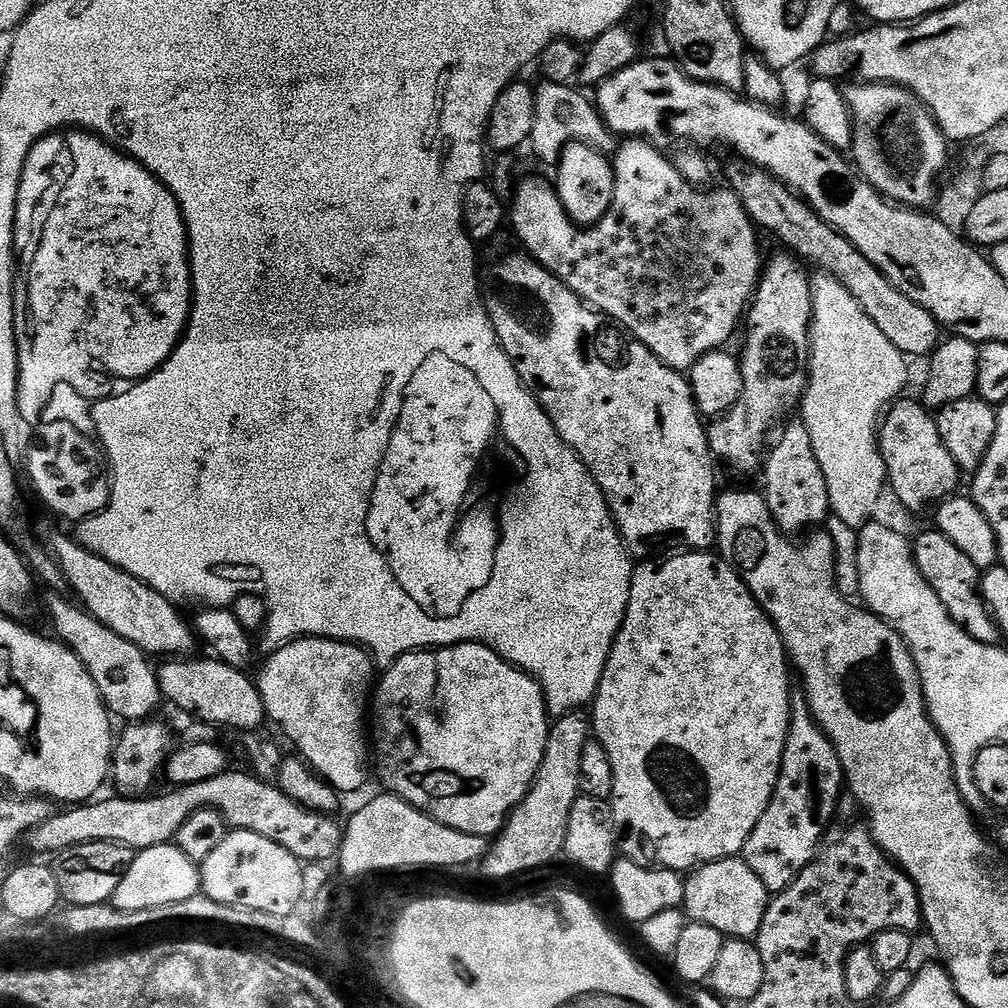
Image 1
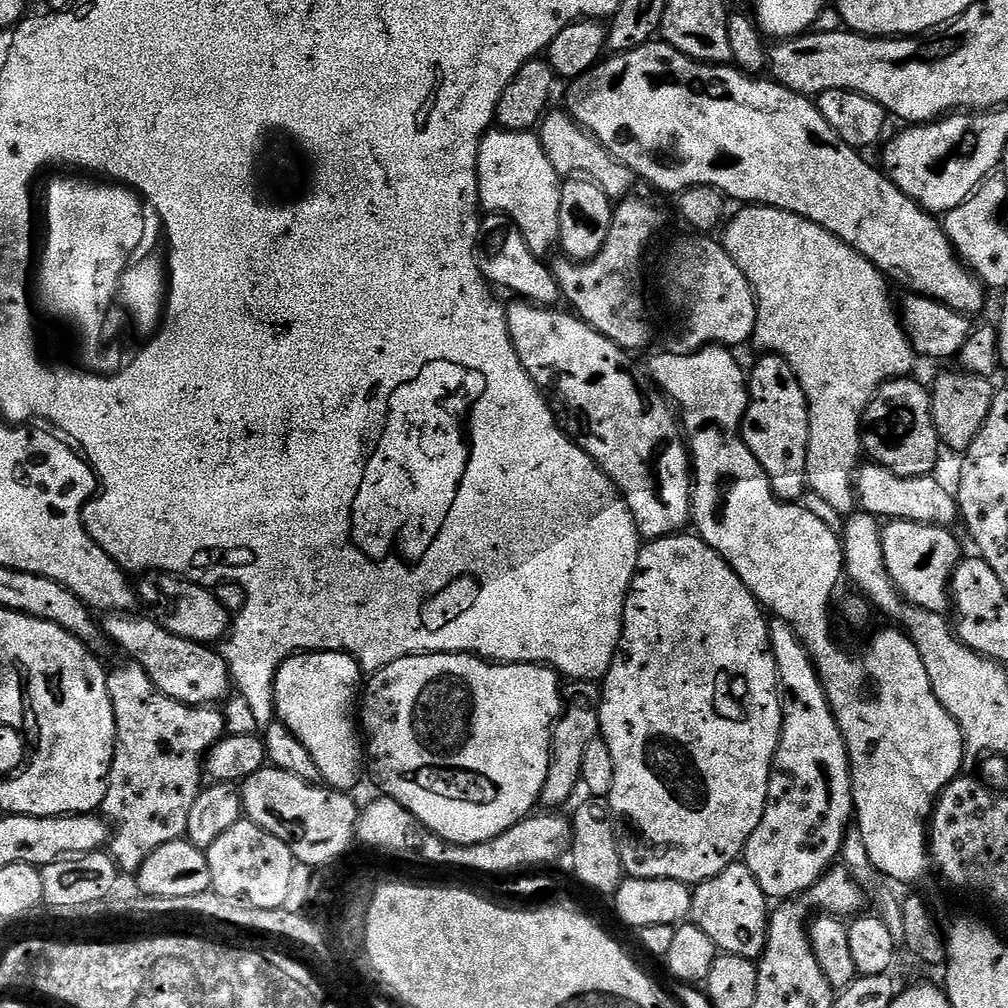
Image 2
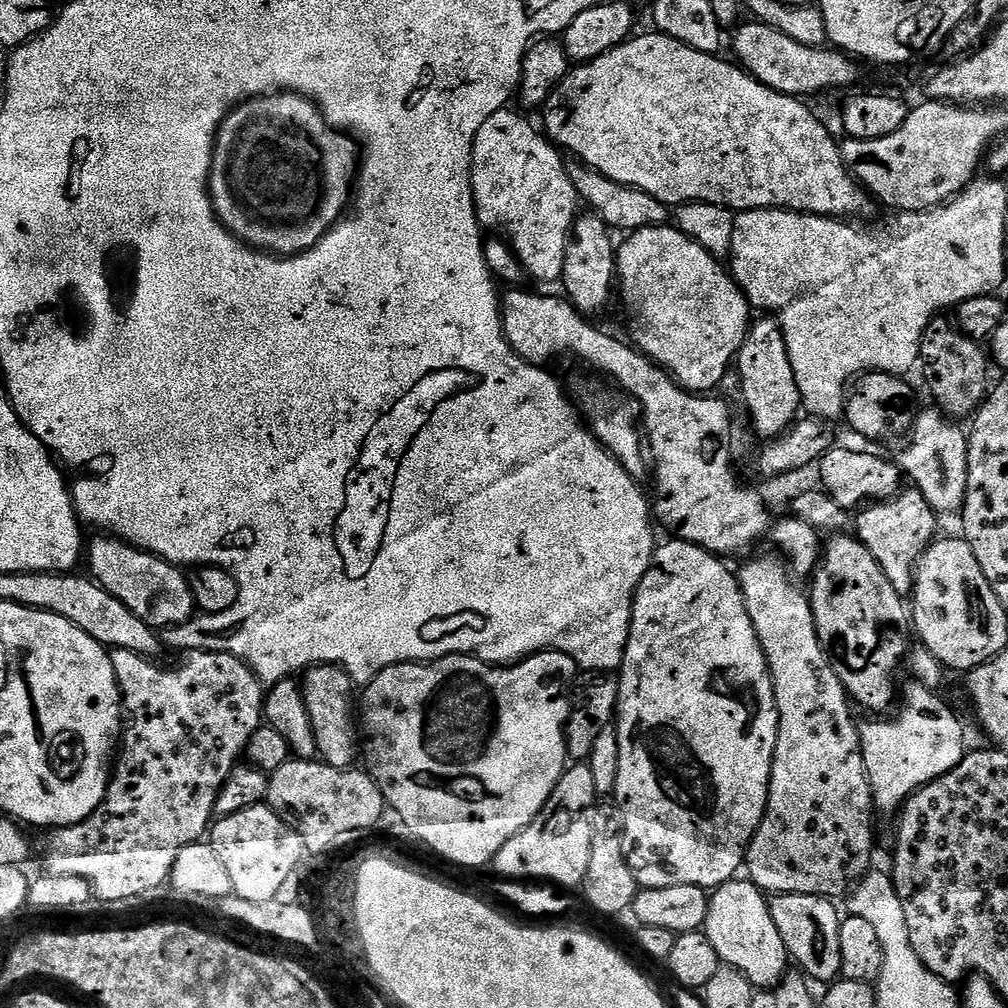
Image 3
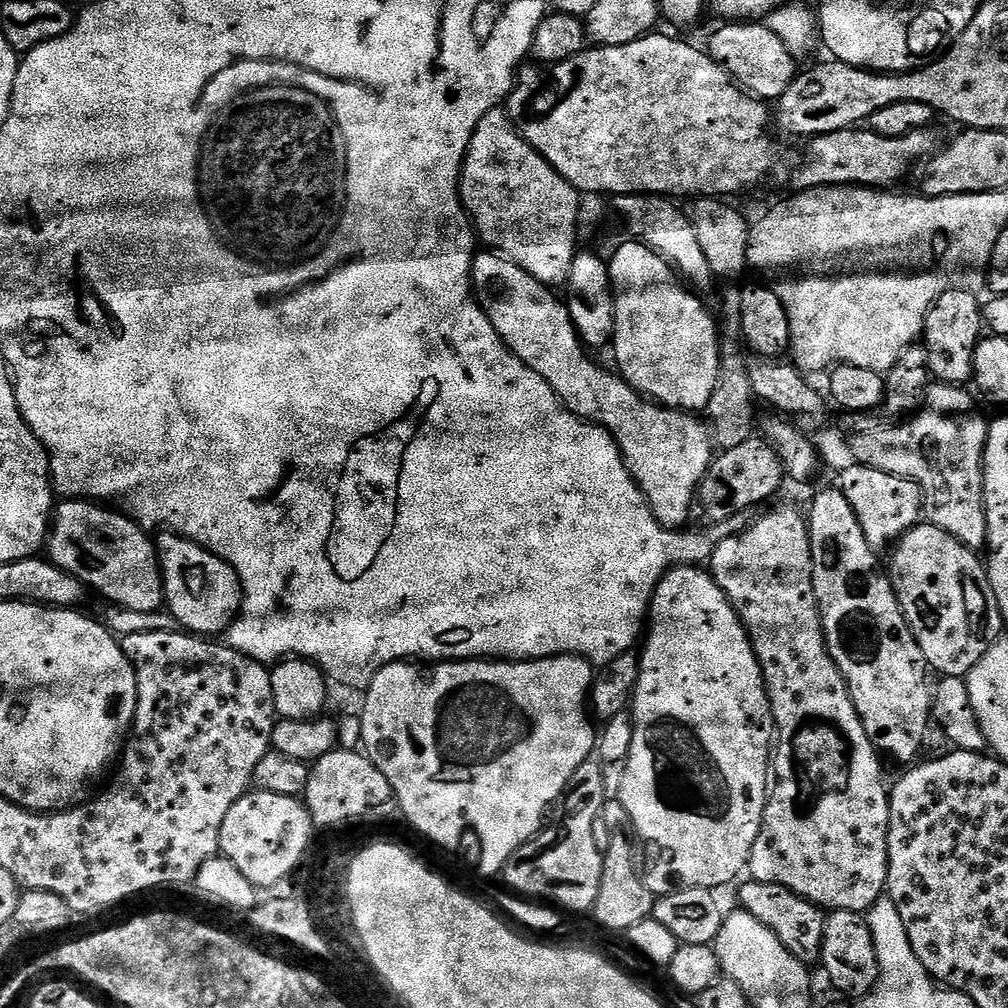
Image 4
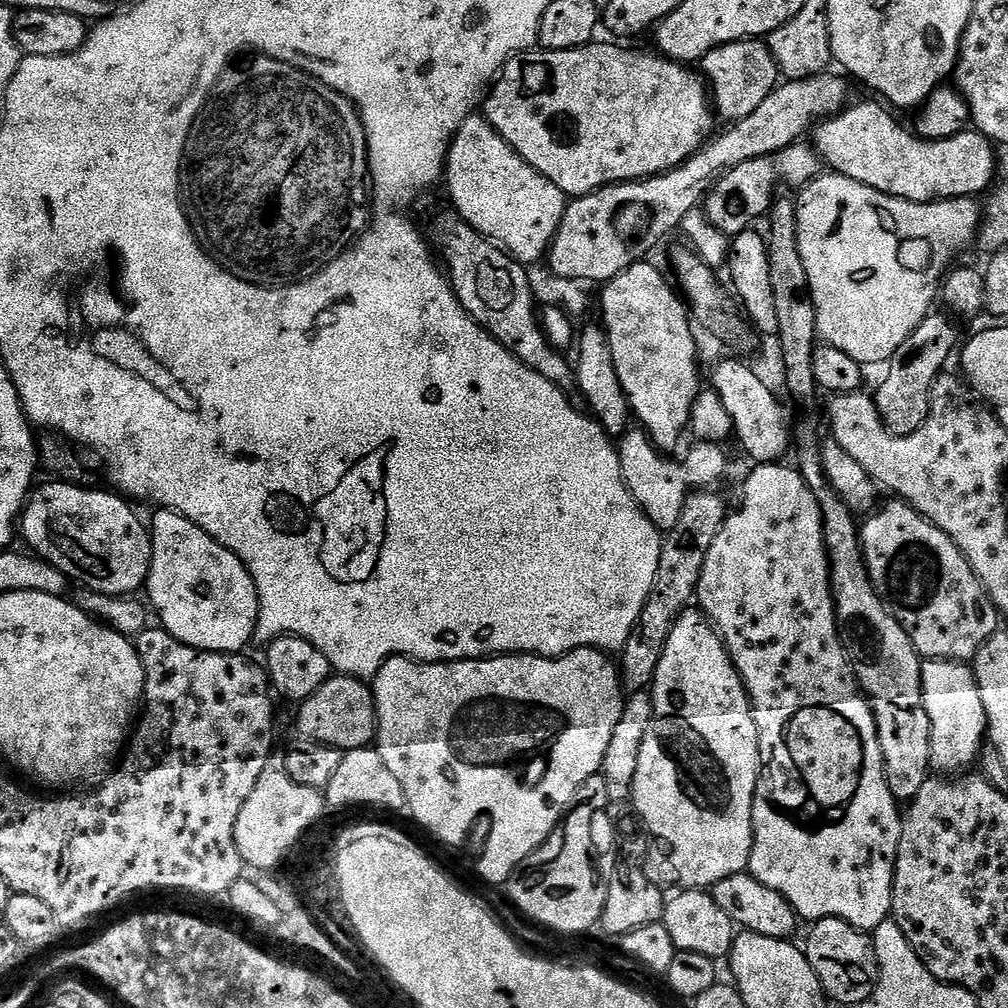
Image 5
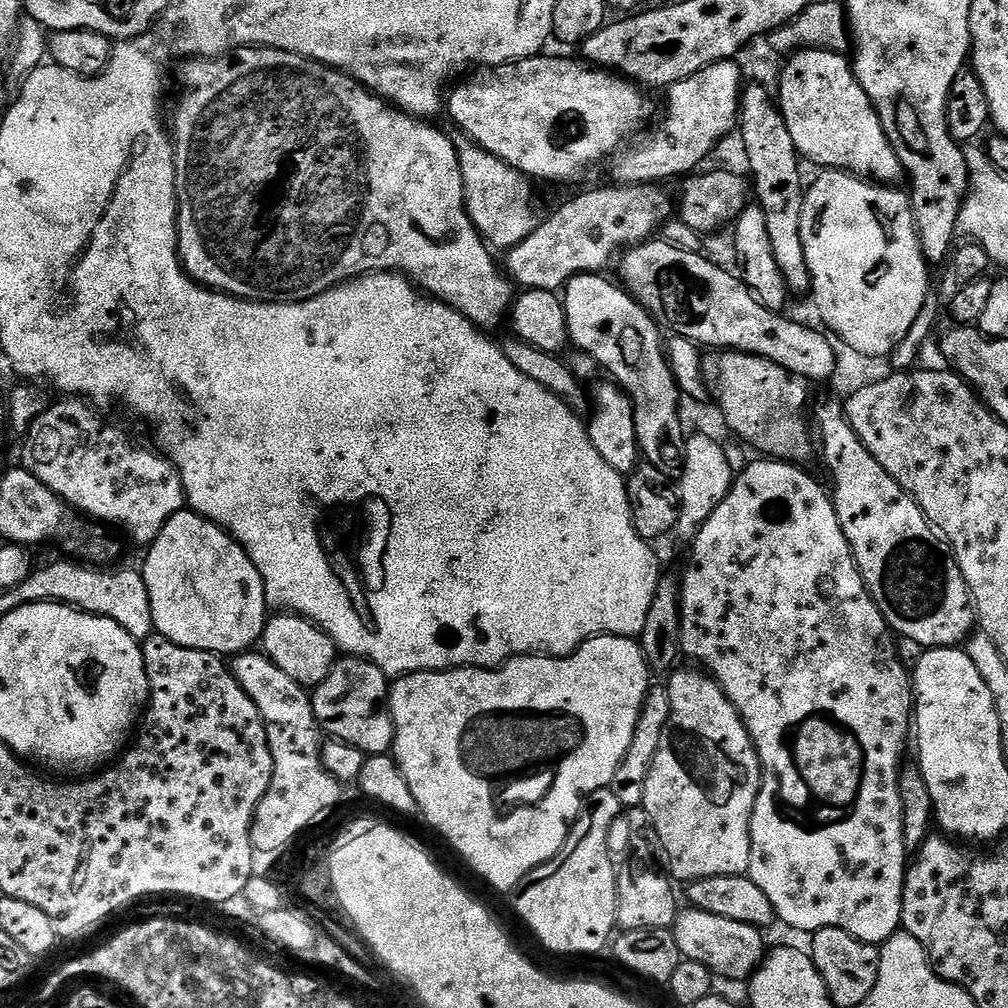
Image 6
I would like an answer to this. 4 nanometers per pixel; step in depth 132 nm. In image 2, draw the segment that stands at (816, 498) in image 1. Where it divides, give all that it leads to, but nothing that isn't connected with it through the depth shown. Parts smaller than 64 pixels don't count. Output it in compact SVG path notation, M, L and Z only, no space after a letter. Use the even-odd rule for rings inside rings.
M775 354L761 357L752 372L750 368L747 377L748 409L744 421L740 423L740 434L770 478L770 486L776 497L785 502L796 502L803 492L809 491L806 458L810 422L806 394L784 357Z

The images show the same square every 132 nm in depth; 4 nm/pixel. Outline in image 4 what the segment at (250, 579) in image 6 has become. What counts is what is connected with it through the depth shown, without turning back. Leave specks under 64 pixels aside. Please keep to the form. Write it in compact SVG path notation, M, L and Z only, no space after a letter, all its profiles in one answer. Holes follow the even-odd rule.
M165 531L157 535L154 543L164 577L164 604L177 625L201 638L215 637L215 632L225 633L239 616L244 603L244 586L236 571L213 552L175 532Z

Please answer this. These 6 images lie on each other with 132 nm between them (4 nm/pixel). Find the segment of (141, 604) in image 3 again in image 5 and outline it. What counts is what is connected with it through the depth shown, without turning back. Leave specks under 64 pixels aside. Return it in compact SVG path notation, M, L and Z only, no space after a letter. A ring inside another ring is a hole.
M53 480L48 484L40 487L35 487L29 493L27 503L24 505L24 511L21 512L21 520L18 528L20 531L21 539L26 540L27 544L33 549L30 549L41 560L47 561L51 566L56 567L65 577L73 583L80 582L84 584L84 588L89 591L104 593L107 596L132 596L136 591L140 591L145 587L149 574L149 564L152 561L152 537L149 527L140 520L139 516L132 510L133 505L119 493L107 490L90 490L82 488L83 485L61 480Z

